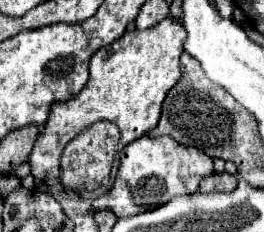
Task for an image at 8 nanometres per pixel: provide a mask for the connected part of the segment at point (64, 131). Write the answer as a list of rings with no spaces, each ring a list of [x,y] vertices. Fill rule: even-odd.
[[[164,18],[160,24],[148,28],[148,30],[132,30],[126,32],[122,38],[118,38],[116,42],[100,48],[92,60],[90,60],[90,78],[88,84],[82,88],[82,92],[74,98],[68,100],[66,104],[54,104],[48,122],[44,124],[44,128],[40,130],[40,136],[34,144],[34,150],[30,154],[30,166],[32,166],[32,174],[36,180],[36,186],[40,192],[46,194],[54,194],[56,200],[62,200],[64,196],[70,198],[68,192],[64,192],[64,188],[60,188],[60,156],[64,146],[82,130],[86,130],[90,124],[100,122],[100,120],[108,120],[114,122],[120,128],[120,148],[124,148],[126,144],[130,144],[132,140],[144,136],[148,130],[152,130],[158,124],[160,118],[160,106],[168,94],[168,90],[180,80],[182,70],[180,70],[180,54],[184,52],[184,26],[180,24],[180,20],[174,18]]]

